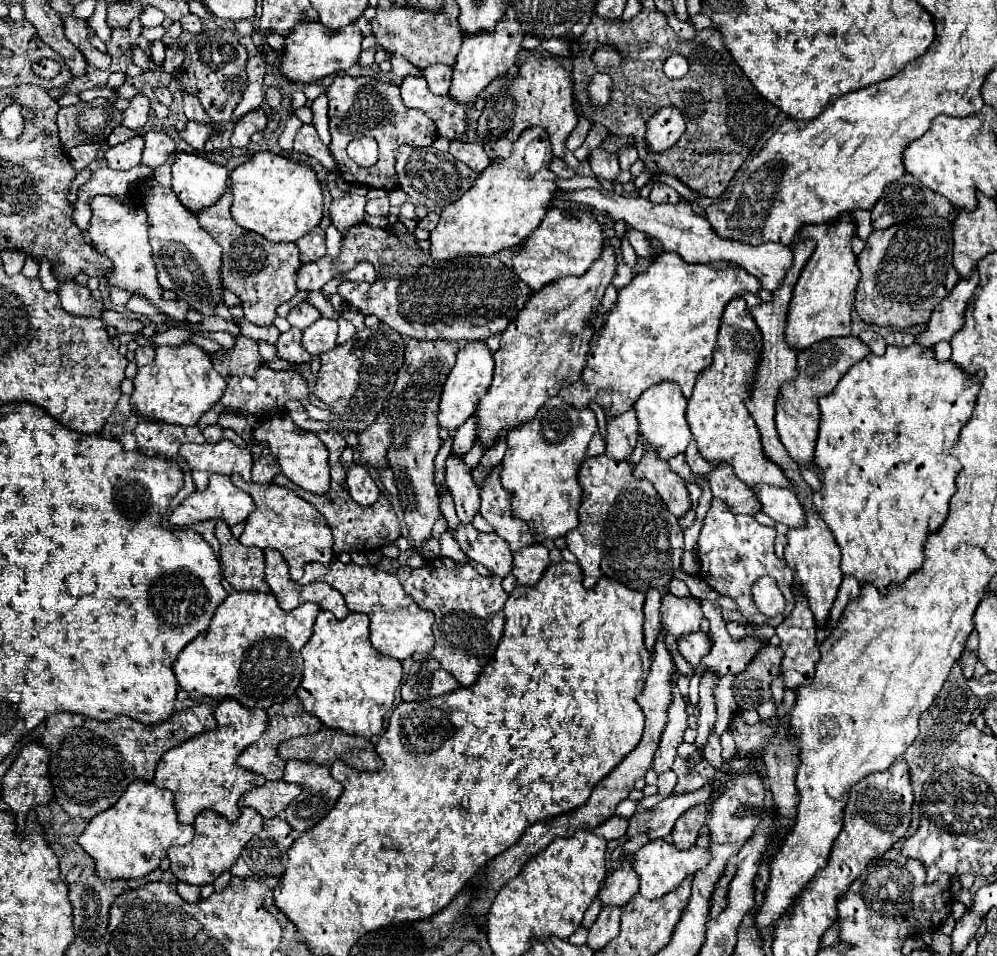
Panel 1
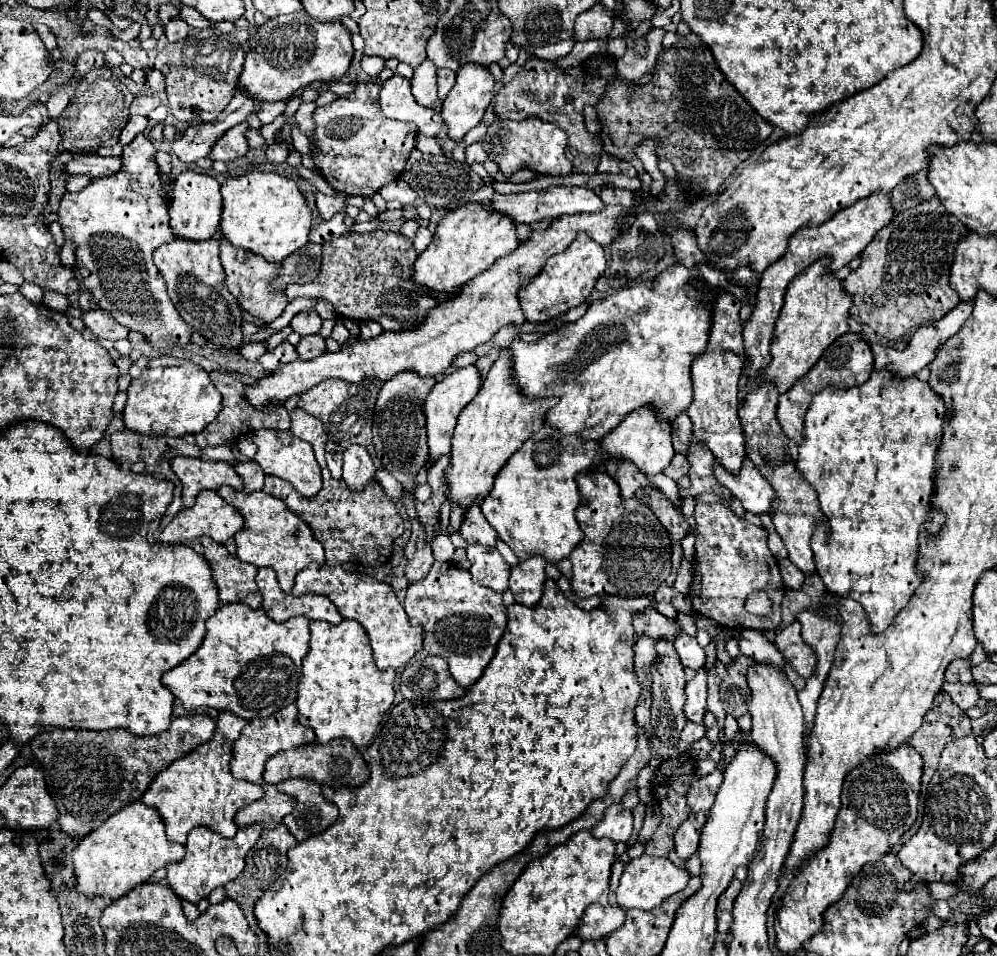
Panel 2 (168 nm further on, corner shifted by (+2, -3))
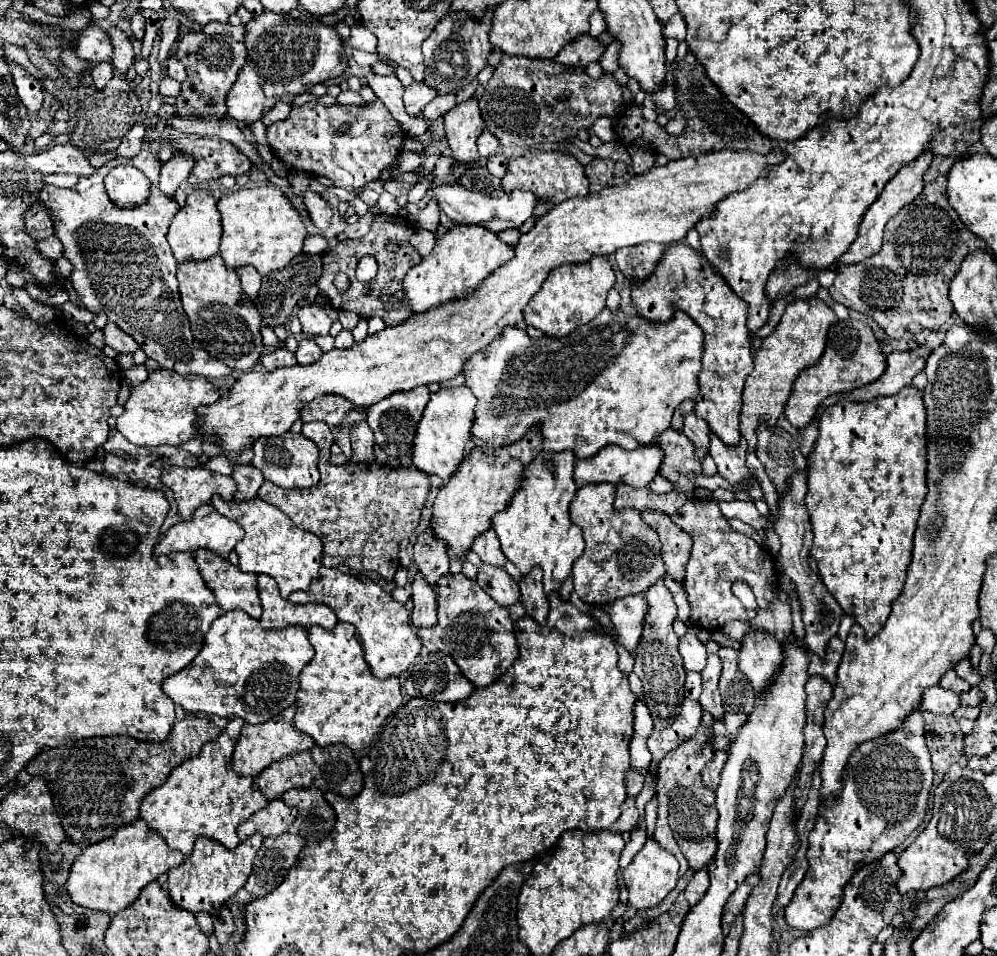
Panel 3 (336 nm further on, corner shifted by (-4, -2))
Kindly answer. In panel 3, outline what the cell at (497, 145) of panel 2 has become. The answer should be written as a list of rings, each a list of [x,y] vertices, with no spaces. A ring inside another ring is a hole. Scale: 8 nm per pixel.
[[[529,151],[523,157],[517,159],[509,159],[507,161],[507,173],[503,177],[503,189],[507,193],[521,189],[521,191],[531,191],[533,195],[537,195],[539,203],[533,211],[533,219],[543,217],[551,207],[559,205],[561,201],[567,201],[571,197],[587,197],[589,195],[589,179],[585,177],[585,169],[583,165],[567,153],[559,153],[559,151]]]

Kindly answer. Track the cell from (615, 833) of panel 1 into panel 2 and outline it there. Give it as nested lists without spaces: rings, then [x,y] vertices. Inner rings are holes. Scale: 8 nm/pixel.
[[[621,804],[609,806],[605,818],[593,828],[595,838],[609,838],[613,842],[627,842],[633,832],[633,814]]]

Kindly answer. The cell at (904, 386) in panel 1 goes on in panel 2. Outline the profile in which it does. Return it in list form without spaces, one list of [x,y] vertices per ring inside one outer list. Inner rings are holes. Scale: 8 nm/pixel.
[[[873,370],[869,380],[861,386],[851,386],[847,390],[837,390],[837,388],[825,388],[821,390],[817,396],[813,396],[813,402],[809,406],[809,412],[805,416],[805,442],[799,446],[799,456],[797,456],[797,470],[799,474],[805,478],[805,482],[809,482],[819,498],[819,506],[821,512],[829,518],[829,526],[831,526],[831,536],[825,536],[825,528],[817,526],[815,534],[813,534],[813,544],[811,548],[815,550],[815,562],[817,562],[817,572],[823,580],[823,584],[827,586],[829,592],[839,594],[843,598],[853,598],[859,604],[863,604],[863,608],[869,614],[869,620],[873,624],[873,632],[883,632],[895,618],[895,614],[909,602],[911,594],[917,590],[917,586],[923,582],[923,576],[919,574],[917,568],[917,560],[919,560],[919,536],[921,530],[925,530],[929,536],[937,536],[939,530],[943,528],[945,522],[945,512],[935,510],[931,506],[931,498],[935,494],[935,472],[937,472],[937,450],[941,446],[941,438],[943,438],[943,422],[947,418],[947,406],[945,400],[929,386],[929,382],[921,382],[919,378],[911,376],[911,378],[901,378],[895,376],[891,370]]]

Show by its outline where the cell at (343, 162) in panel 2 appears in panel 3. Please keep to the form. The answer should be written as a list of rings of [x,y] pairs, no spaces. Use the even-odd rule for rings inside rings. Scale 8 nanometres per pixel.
[[[377,99],[373,105],[333,105],[325,107],[319,103],[305,103],[299,107],[293,107],[291,117],[283,123],[275,123],[267,127],[267,143],[277,159],[283,161],[283,165],[289,171],[303,171],[317,177],[327,177],[333,181],[333,185],[355,191],[363,185],[375,181],[379,173],[393,163],[393,159],[399,155],[401,145],[405,141],[403,129],[399,129],[399,123],[383,109],[383,103]]]

